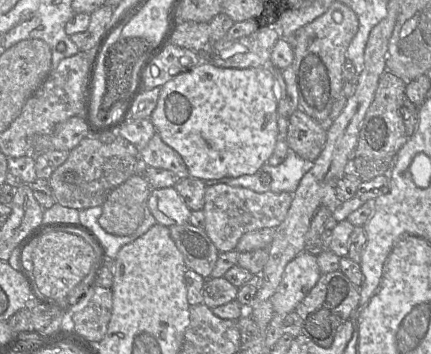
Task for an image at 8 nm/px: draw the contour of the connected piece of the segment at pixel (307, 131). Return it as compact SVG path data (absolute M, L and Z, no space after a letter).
M300 109L290 116L286 141L289 148L301 158L314 162L320 155L326 138L326 124L320 124Z

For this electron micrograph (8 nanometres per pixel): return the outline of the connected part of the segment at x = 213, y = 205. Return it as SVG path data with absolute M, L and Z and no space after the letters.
M226 184L207 187L203 207L204 231L219 252L235 250L239 239L245 233L262 228L277 228L286 218L292 200L293 194L288 192L257 193L248 188Z

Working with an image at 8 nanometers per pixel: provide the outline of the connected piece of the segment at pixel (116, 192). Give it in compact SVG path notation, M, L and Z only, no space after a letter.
M133 174L115 188L102 205L100 226L109 234L133 234L144 220L148 198L153 188L144 176Z

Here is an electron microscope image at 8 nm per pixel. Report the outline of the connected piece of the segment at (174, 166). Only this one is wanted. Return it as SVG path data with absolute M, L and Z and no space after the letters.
M155 133L145 147L140 149L142 158L149 167L172 171L179 179L189 177L189 171L182 157Z

